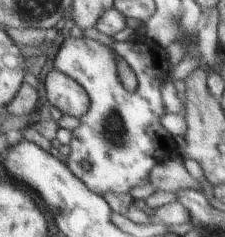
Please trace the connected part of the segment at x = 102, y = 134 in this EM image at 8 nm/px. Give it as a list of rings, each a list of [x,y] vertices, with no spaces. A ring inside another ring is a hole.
[[[69,37],[62,43],[54,60],[54,68],[66,76],[73,78],[84,88],[89,96],[90,108],[88,112],[79,118],[78,128],[73,130],[70,145],[70,156],[67,166],[86,186],[96,194],[103,195],[106,192],[114,194],[129,193],[134,186],[150,183],[150,172],[156,164],[172,156],[173,149],[170,144],[162,139],[158,132],[160,118],[165,114],[164,102],[160,93],[160,86],[168,80],[167,61],[161,48],[151,44],[140,46],[140,50],[134,48],[137,39],[119,42],[112,39],[111,47],[98,40],[82,37]],[[116,56],[122,57],[134,72],[137,79],[135,92],[128,92],[124,89],[120,77]]]

